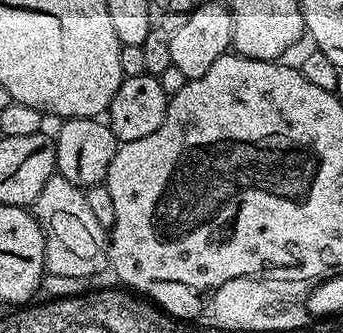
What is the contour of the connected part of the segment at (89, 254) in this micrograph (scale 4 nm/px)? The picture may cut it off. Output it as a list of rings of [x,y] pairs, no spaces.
[[[54,174],[42,186],[42,194],[38,194],[34,205],[34,215],[44,232],[44,267],[47,275],[62,278],[95,278],[100,271],[108,268],[108,245],[106,230],[98,226],[98,218],[90,210],[90,202],[86,202],[86,191],[74,186],[74,182],[66,182],[58,174]]]

